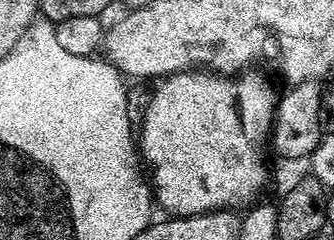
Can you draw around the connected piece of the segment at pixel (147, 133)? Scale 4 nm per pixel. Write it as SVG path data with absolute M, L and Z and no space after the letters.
M195 69L193 71L178 71L174 75L165 76L162 83L154 91L154 96L150 99L150 104L146 107L146 112L142 115L142 131L140 127L140 155L148 168L149 178L152 180L152 195L160 206L174 217L183 215L199 215L209 211L224 211L227 208L224 201L228 201L228 195L224 197L224 167L246 167L246 161L256 159L256 145L264 145L270 138L270 129L274 126L274 111L278 108L280 98L279 92L274 92L274 87L270 84L270 79L266 75L261 75L261 70L247 69L236 75L224 75L205 69Z

